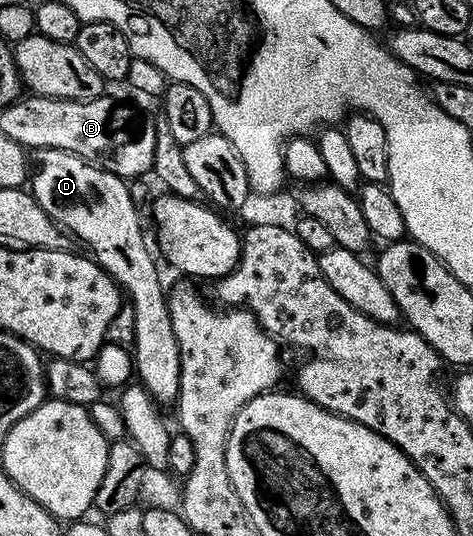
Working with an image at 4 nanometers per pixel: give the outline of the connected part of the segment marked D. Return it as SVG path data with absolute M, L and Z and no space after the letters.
M38 148L32 153L31 164L37 169L31 172L31 191L34 198L47 210L47 214L60 224L70 236L81 240L90 248L92 259L98 266L117 283L122 289L127 300L134 304L135 308L135 334L132 342L132 360L136 379L139 381L145 393L153 399L158 406L176 405L179 394L179 374L181 363L179 362L179 342L175 342L175 330L171 326L171 314L167 299L166 285L161 285L161 276L157 273L157 264L145 245L145 232L141 229L141 216L133 205L133 196L122 177L111 174L107 170L97 167L96 164L88 164L83 158L79 158L70 152L55 150L54 148Z

